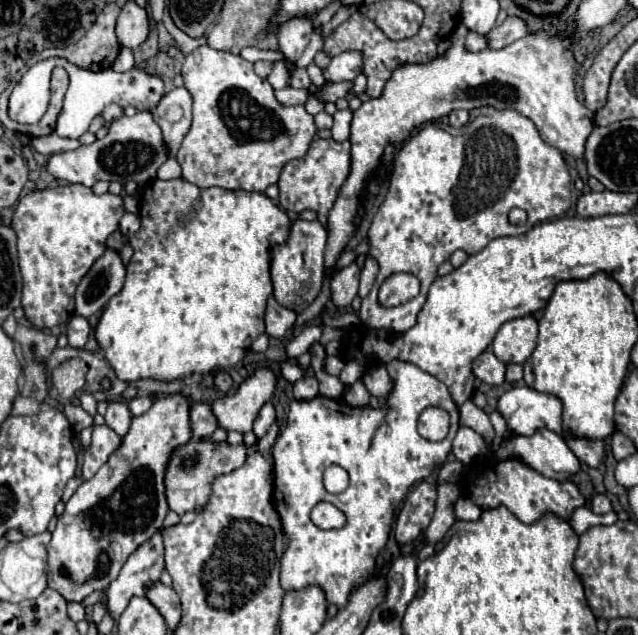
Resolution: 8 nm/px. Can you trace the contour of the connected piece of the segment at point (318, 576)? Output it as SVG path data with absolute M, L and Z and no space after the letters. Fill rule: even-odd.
M394 359L386 364L392 380L392 390L385 403L379 408L360 406L350 408L342 398L332 400L326 396L316 396L312 400L294 400L290 404L286 428L280 432L272 456L274 456L274 506L282 518L284 532L288 534L288 554L282 556L280 584L284 590L302 590L308 586L318 586L324 590L328 604L344 608L348 604L350 592L366 584L374 574L376 558L388 542L388 534L394 522L394 514L410 488L416 482L428 478L438 470L452 448L454 434L458 430L458 406L454 404L448 388L432 374L420 370L410 362ZM428 406L442 408L450 414L450 434L442 442L428 442L418 434L417 422L420 412ZM338 464L350 474L350 486L342 494L328 494L322 484L322 474L328 466ZM318 502L330 502L346 516L346 524L336 530L322 530L312 524L310 512Z

